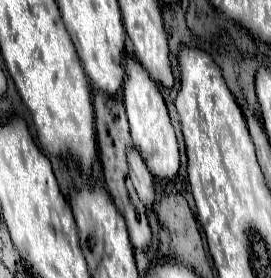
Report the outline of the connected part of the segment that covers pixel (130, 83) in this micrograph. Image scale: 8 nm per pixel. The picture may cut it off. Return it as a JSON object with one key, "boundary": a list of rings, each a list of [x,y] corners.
{"boundary":[[[126,57],[126,79],[124,79],[124,107],[130,123],[130,135],[136,151],[142,155],[142,161],[146,163],[148,171],[158,179],[174,179],[180,167],[178,161],[178,141],[174,135],[174,127],[168,117],[168,109],[164,103],[162,93],[158,91],[158,85],[150,79],[146,69],[134,59]]]}

